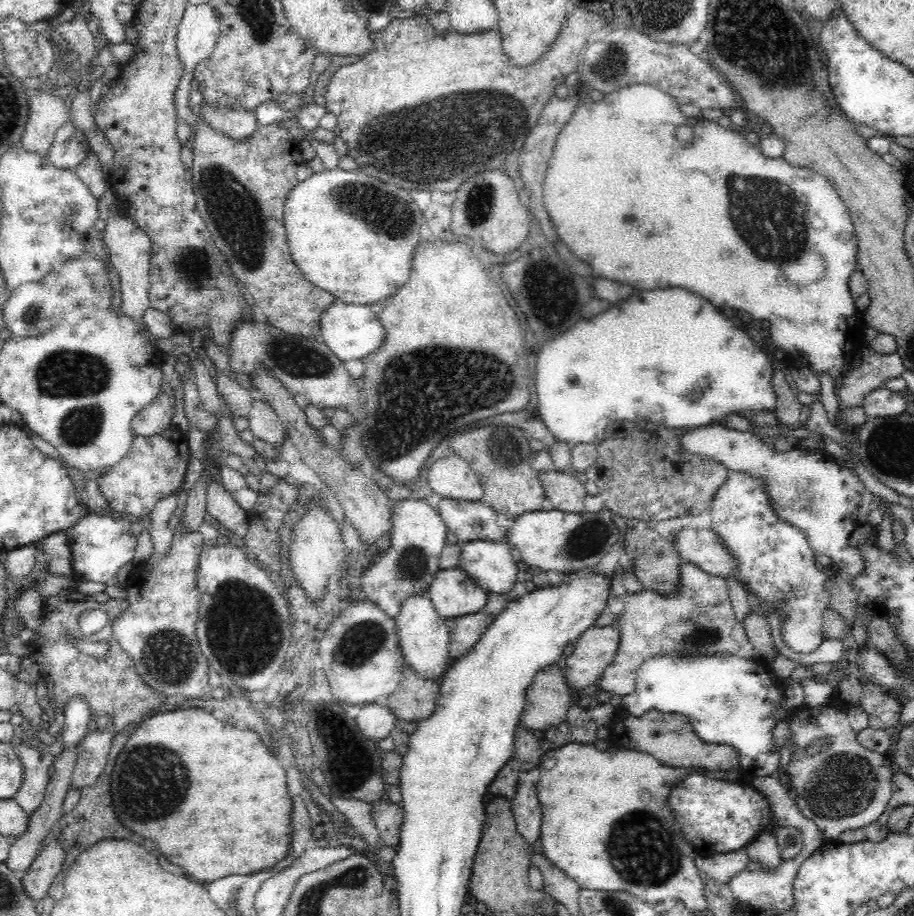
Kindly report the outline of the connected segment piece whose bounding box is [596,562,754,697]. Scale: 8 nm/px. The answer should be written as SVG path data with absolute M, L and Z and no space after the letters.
M682 562L680 564L680 590L674 595L658 595L656 591L642 588L637 594L628 592L624 598L624 610L616 616L615 626L620 629L620 642L614 660L604 669L596 682L608 694L626 696L635 690L635 676L638 667L651 656L662 654L680 654L680 656L712 656L714 652L734 652L740 658L750 659L754 650L746 636L743 624L736 620L726 581L722 577L711 575L700 567Z

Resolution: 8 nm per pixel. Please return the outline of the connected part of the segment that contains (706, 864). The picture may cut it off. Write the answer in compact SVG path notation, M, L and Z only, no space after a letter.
M744 848L731 853L695 857L695 865L706 880L716 884L728 884L738 872L742 872L749 863L749 854Z

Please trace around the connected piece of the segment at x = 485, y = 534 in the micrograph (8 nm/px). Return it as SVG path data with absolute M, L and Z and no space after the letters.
M448 498L440 500L436 507L438 514L444 520L446 527L448 527L458 539L458 544L473 542L480 539L484 541L499 542L508 532L497 525L497 512L494 511L488 504L481 501L454 501Z

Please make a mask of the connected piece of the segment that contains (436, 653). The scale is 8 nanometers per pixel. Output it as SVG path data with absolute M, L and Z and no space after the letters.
M428 594L409 597L395 618L399 645L405 662L422 678L434 681L446 672L450 644L447 622L447 619L438 614Z

